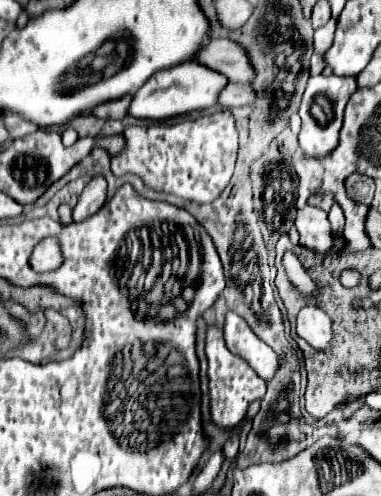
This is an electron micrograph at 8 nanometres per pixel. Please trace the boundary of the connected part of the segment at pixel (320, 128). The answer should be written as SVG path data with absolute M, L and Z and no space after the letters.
M322 74L310 76L300 104L300 118L302 118L300 148L304 156L326 158L334 152L334 148L338 146L338 134L342 128L342 114L346 100L356 88L358 88L356 76L322 76Z

